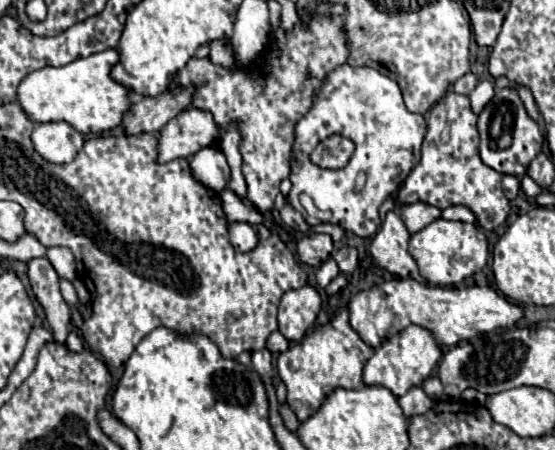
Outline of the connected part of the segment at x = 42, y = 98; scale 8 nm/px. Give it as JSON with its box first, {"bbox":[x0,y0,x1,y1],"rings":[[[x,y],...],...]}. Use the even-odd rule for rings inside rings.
{"bbox":[18,48,130,134],"rings":[[[110,48],[88,58],[78,58],[60,68],[40,68],[22,80],[18,88],[18,104],[34,122],[68,122],[82,134],[114,130],[122,124],[122,116],[130,108],[130,90],[110,76],[110,70],[118,60],[118,50]]]}

